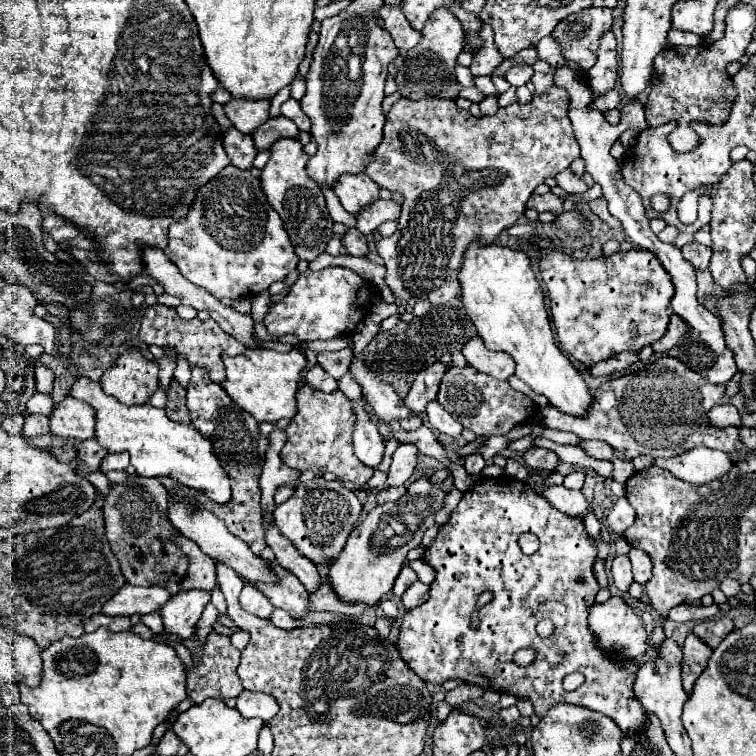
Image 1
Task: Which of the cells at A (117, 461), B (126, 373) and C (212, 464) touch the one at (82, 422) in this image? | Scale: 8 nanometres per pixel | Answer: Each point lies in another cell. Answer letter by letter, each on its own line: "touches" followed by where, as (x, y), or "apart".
A: apart
B: apart
C: touches (89, 405)

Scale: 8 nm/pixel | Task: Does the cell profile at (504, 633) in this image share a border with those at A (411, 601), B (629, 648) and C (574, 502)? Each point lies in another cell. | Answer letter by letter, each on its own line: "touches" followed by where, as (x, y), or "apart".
A: touches (423, 602)
B: touches (597, 642)
C: touches (557, 508)

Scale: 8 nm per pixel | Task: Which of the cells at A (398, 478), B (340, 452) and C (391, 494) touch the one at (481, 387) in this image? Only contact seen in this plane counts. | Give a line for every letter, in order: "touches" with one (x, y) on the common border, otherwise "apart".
A: apart
B: apart
C: apart

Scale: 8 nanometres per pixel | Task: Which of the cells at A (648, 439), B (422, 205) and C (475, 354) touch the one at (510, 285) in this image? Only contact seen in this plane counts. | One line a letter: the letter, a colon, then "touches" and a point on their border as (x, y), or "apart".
A: touches (563, 412)
B: touches (464, 257)
C: touches (499, 351)

